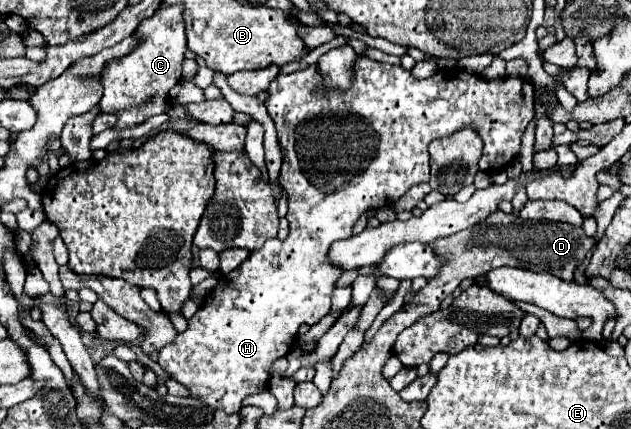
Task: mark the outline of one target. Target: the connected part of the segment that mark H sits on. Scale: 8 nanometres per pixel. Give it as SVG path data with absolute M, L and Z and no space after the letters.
M359 57L357 65L355 65L355 83L353 89L341 93L341 91L333 91L321 95L313 95L313 89L319 89L321 85L321 75L317 73L315 65L309 65L303 71L291 73L291 75L277 75L271 85L269 85L269 99L265 103L271 119L275 121L277 127L277 137L279 137L279 145L283 151L283 167L279 173L279 183L281 187L287 191L289 197L289 211L287 211L287 221L289 221L289 237L285 241L277 238L267 240L261 249L253 251L243 265L239 265L237 269L233 269L231 273L223 275L219 279L219 285L209 293L209 297L205 299L205 303L199 307L199 311L189 319L189 327L185 333L177 335L177 341L173 341L173 345L167 345L159 351L159 365L181 385L185 385L189 389L189 395L203 401L205 405L213 407L213 409L221 409L225 413L237 413L241 409L241 403L245 397L261 393L269 387L269 379L271 379L271 365L289 353L295 337L297 337L297 329L301 323L317 323L321 317L325 317L329 313L331 307L331 291L335 289L335 281L341 277L343 271L339 271L337 267L329 267L327 263L327 249L333 241L337 239L349 239L351 237L351 229L357 223L357 219L367 211L367 209L381 209L389 203L395 203L399 197L403 197L413 185L417 183L429 182L430 179L430 157L428 152L429 143L435 139L443 139L449 137L453 133L457 133L459 129L465 127L473 127L479 137L483 139L483 155L479 159L479 169L481 171L503 171L513 159L519 157L519 147L521 147L521 137L529 125L529 121L535 117L535 89L531 87L531 81L527 79L517 79L517 77L501 77L501 79L483 79L481 75L475 73L467 73L463 69L439 69L433 77L429 79L415 79L409 71L405 71L401 65L389 65L389 63L379 63L367 57Z

